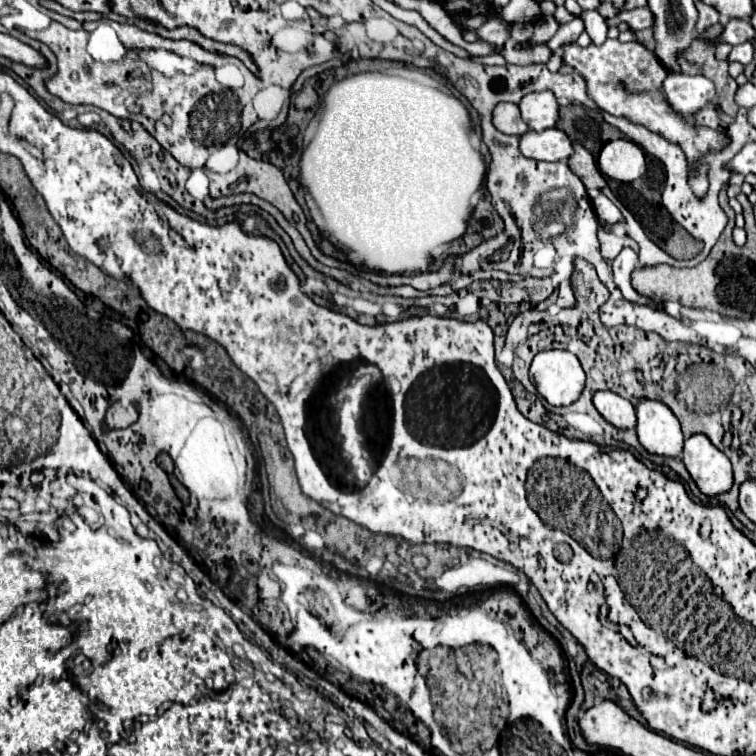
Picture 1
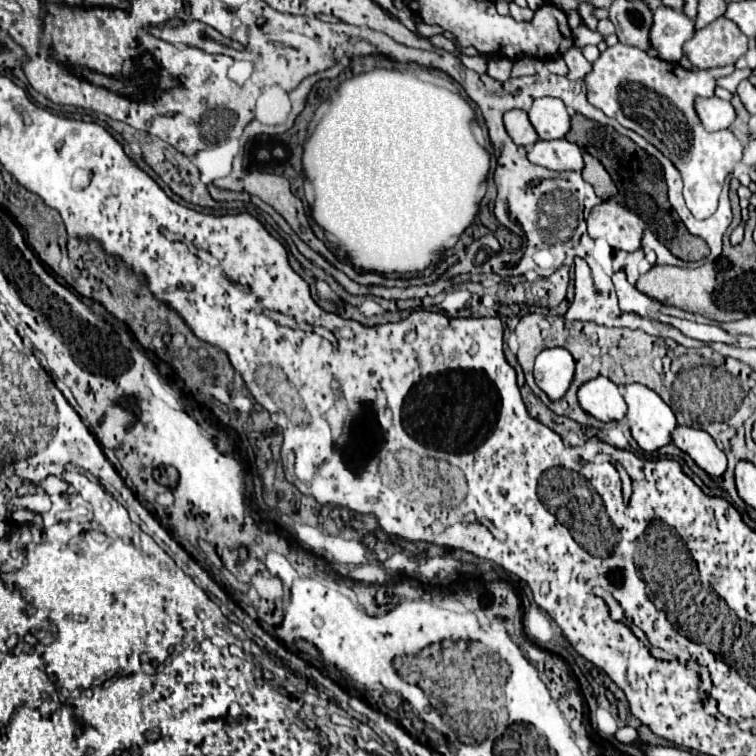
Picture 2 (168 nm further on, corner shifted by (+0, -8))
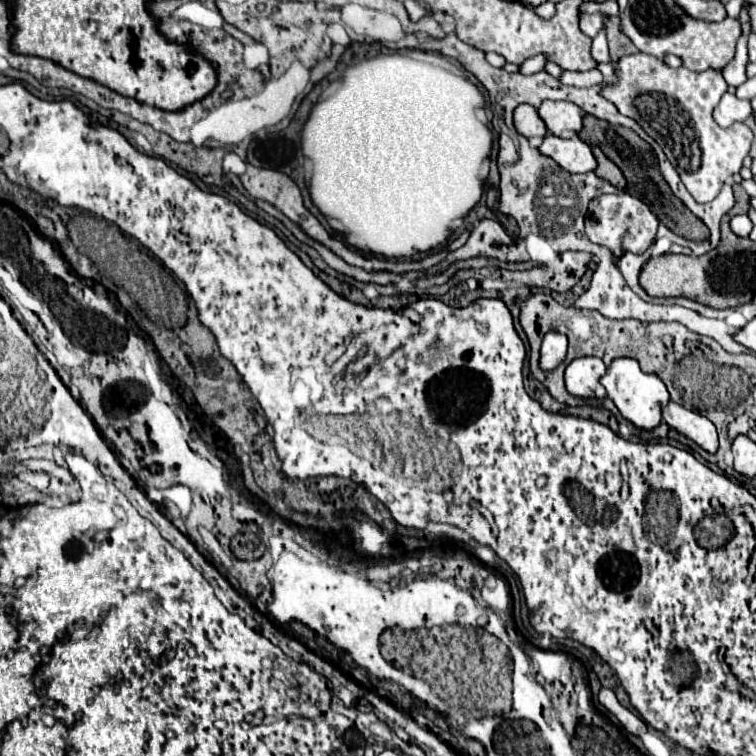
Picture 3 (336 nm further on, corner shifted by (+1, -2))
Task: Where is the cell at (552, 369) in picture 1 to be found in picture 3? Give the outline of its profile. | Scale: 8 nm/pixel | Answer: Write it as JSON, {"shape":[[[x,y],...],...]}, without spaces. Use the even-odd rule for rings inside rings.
{"shape":[[[557,332],[545,334],[541,344],[541,356],[539,356],[541,370],[545,372],[555,370],[565,360],[565,354],[567,354],[567,338]]]}

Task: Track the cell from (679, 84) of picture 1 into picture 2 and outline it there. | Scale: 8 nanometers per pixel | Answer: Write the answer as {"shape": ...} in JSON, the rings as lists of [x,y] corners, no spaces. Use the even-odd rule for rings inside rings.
{"shape":[[[698,98],[696,100],[696,112],[704,124],[706,130],[716,132],[728,128],[736,120],[736,110],[730,102],[720,98]]]}

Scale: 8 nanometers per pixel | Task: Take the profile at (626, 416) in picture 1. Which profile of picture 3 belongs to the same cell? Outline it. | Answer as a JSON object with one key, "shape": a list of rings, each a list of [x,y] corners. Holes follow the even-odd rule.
{"shape":[[[595,356],[575,358],[565,368],[565,384],[569,394],[573,396],[601,400],[607,396],[605,388],[599,382],[605,374],[607,374],[607,366],[599,358]]]}

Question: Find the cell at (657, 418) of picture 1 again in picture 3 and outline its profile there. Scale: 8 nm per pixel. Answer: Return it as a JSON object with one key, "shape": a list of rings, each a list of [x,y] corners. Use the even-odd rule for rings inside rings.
{"shape":[[[617,358],[609,364],[607,374],[601,378],[601,384],[607,390],[607,396],[615,402],[617,410],[625,420],[629,420],[635,428],[641,430],[653,430],[663,420],[663,410],[669,402],[669,392],[665,384],[655,374],[641,372],[637,360],[631,358]]]}

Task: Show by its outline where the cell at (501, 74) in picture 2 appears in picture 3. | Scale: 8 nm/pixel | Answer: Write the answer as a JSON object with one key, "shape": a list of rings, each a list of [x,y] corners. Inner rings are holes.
{"shape":[[[535,56],[535,58],[531,58],[531,60],[525,60],[525,62],[519,66],[519,72],[521,72],[521,74],[535,74],[535,72],[543,70],[543,64],[545,64],[545,62],[547,62],[545,56]]]}

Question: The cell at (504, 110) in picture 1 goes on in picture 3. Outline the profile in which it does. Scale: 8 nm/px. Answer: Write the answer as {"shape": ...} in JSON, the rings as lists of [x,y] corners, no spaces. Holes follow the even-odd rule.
{"shape":[[[519,104],[513,112],[513,124],[515,124],[515,130],[519,134],[523,134],[525,138],[543,138],[547,134],[547,128],[545,124],[541,122],[537,110],[529,104]]]}

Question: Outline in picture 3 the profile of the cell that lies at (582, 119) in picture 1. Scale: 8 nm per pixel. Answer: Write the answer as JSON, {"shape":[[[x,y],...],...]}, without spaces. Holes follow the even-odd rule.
{"shape":[[[585,114],[579,138],[583,142],[587,142],[589,146],[599,146],[603,150],[603,154],[613,164],[619,166],[619,170],[623,172],[623,176],[627,180],[627,192],[633,194],[635,198],[643,200],[653,210],[657,220],[661,224],[665,224],[671,232],[675,232],[675,234],[679,234],[679,236],[683,236],[687,240],[695,240],[695,242],[703,242],[703,240],[709,238],[707,226],[697,216],[693,216],[685,208],[685,204],[679,198],[675,198],[673,192],[669,190],[667,182],[663,180],[663,176],[659,172],[659,162],[657,162],[657,156],[655,156],[653,148],[645,140],[641,140],[631,128],[609,124],[607,120],[601,120],[601,118],[595,118],[591,114]]]}

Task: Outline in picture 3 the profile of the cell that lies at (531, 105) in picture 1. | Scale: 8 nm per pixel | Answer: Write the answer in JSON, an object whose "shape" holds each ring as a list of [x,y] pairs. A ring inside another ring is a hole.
{"shape":[[[543,100],[537,112],[543,118],[547,130],[559,138],[575,138],[577,132],[581,130],[583,112],[573,102]]]}

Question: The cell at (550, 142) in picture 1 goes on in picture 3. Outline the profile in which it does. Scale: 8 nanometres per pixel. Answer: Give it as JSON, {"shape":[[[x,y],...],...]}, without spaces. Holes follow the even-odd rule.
{"shape":[[[547,134],[539,146],[539,152],[543,156],[553,158],[567,172],[591,172],[597,166],[591,148],[579,138],[565,140],[565,138]]]}

